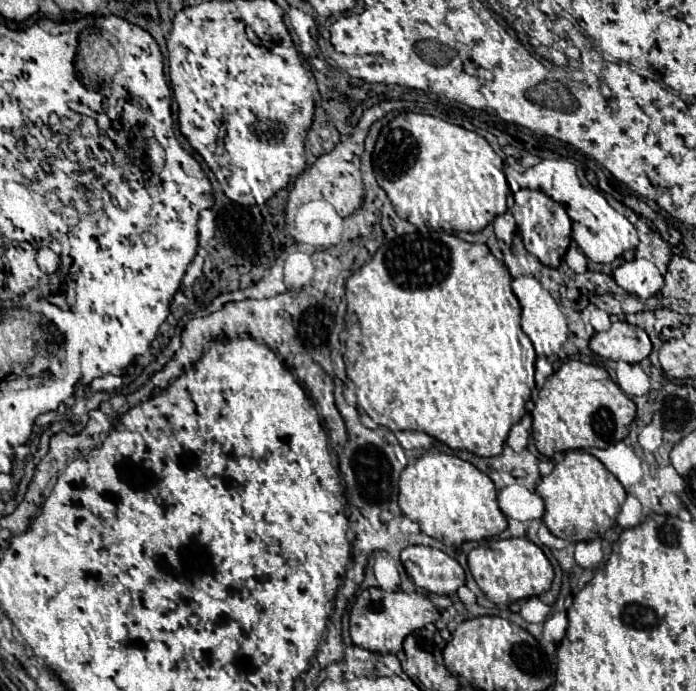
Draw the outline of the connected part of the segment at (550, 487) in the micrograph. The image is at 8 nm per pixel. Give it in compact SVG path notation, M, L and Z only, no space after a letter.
M568 450L554 472L540 478L536 494L542 496L546 512L542 522L548 530L568 542L598 540L616 524L616 516L626 500L624 486L606 470L606 466L584 450Z

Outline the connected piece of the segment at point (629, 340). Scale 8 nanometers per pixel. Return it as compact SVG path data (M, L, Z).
M618 320L610 330L596 332L590 338L590 350L614 362L624 360L628 364L638 364L650 356L652 342L642 328Z

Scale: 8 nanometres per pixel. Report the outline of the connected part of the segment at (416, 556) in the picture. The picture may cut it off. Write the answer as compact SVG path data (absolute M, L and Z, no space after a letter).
M408 546L402 550L400 560L418 588L426 592L454 596L464 586L464 568L452 556L430 546Z

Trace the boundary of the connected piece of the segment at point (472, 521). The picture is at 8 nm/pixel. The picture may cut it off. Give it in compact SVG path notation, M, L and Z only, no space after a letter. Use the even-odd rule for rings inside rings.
M431 448L400 476L398 506L404 516L420 524L420 530L446 546L460 546L468 540L482 540L502 534L508 518L498 506L498 490L488 474L454 454Z

